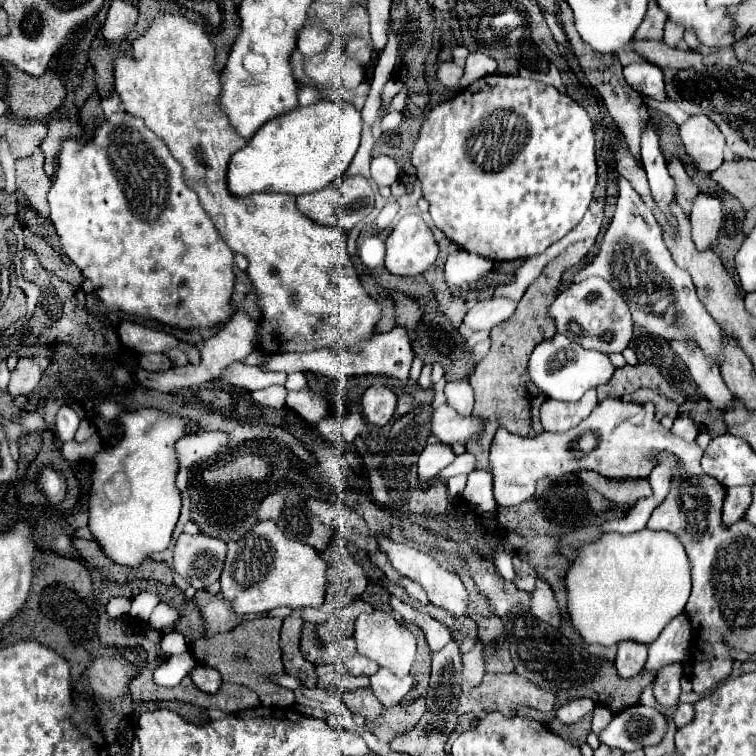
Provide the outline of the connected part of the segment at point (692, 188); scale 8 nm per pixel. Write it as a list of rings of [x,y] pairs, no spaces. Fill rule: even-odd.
[[[671,158],[667,166],[669,166],[669,172],[677,184],[677,204],[683,208],[685,214],[691,214],[693,202],[699,194],[699,186],[691,180],[691,176],[685,172],[683,164],[677,158]]]

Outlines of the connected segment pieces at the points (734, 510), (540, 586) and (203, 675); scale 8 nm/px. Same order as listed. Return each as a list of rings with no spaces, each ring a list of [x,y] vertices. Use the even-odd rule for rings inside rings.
[[[737,486],[737,488],[729,490],[729,494],[723,502],[723,516],[721,516],[725,526],[741,520],[743,508],[747,508],[747,500],[751,500],[751,494],[749,494],[747,486]]]
[[[537,580],[537,590],[535,590],[535,594],[531,594],[531,612],[539,620],[543,620],[543,622],[547,622],[547,624],[551,624],[555,628],[561,626],[559,604],[557,604],[557,600],[553,596],[551,586],[545,580]]]
[[[197,666],[197,670],[191,674],[191,680],[193,684],[203,690],[203,692],[217,692],[219,686],[221,686],[221,676],[217,670],[213,668],[207,668],[207,666]]]

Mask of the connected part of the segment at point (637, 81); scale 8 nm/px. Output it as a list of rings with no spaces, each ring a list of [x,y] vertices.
[[[635,62],[623,68],[625,80],[643,96],[653,98],[657,102],[667,100],[667,90],[665,90],[665,80],[663,72],[651,64],[651,62]]]

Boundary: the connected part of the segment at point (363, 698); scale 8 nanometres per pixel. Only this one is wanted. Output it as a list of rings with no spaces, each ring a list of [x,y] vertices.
[[[359,688],[355,692],[343,692],[341,698],[343,698],[345,706],[351,712],[355,712],[352,713],[352,717],[358,726],[363,727],[365,720],[377,720],[381,710],[383,710],[383,704],[379,702],[379,698],[373,694],[371,688]]]

